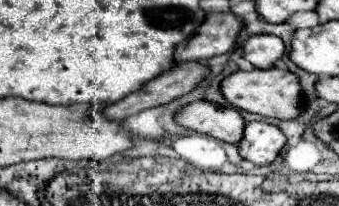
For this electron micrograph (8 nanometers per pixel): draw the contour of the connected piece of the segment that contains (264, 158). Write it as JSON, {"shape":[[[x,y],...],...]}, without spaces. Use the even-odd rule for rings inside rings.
{"shape":[[[252,121],[246,125],[244,137],[238,145],[240,155],[254,165],[270,165],[284,147],[286,137],[284,133],[270,123]]]}

